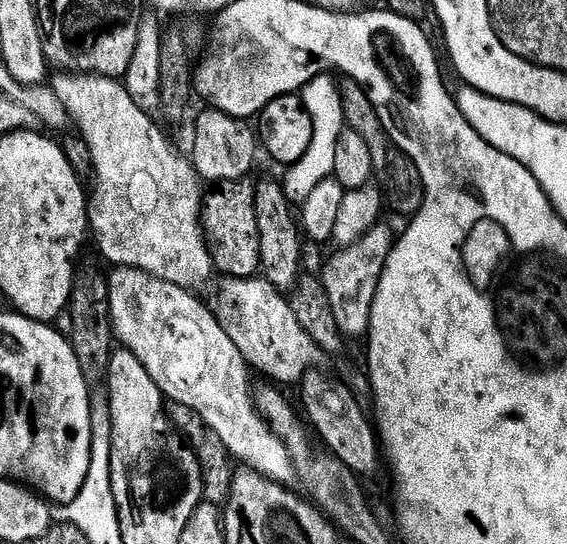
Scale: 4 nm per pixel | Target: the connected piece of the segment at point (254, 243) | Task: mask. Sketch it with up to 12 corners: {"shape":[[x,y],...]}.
{"shape":[[255,182],[203,190],[211,265],[228,278],[260,273]]}

